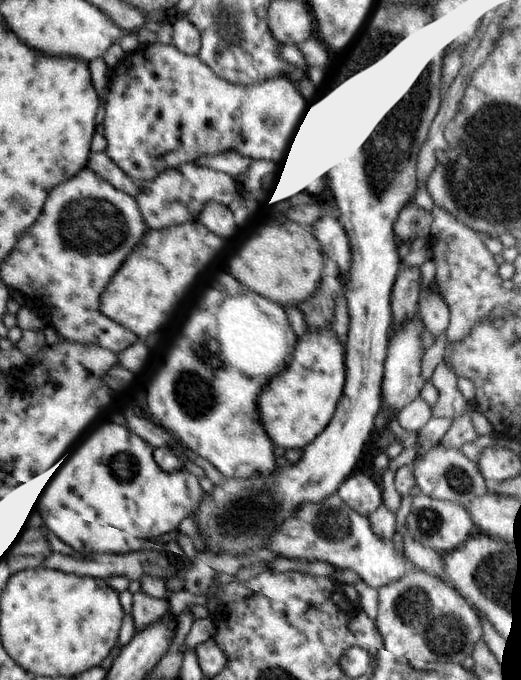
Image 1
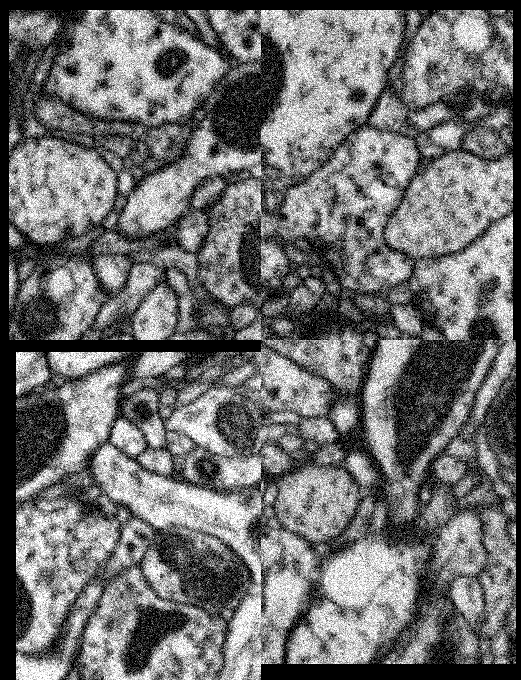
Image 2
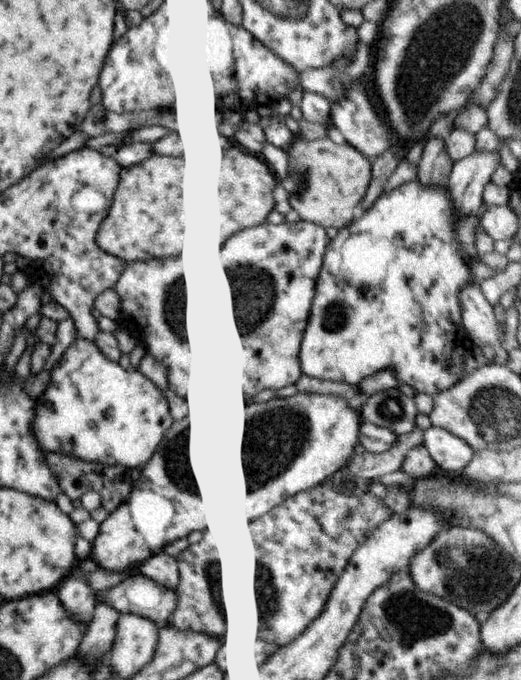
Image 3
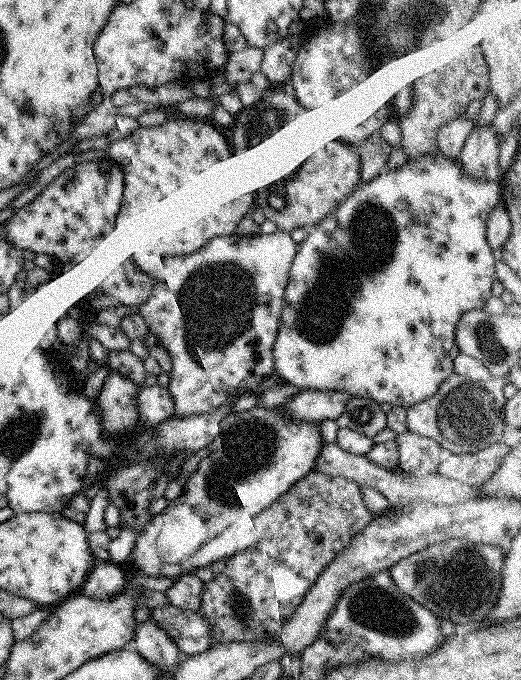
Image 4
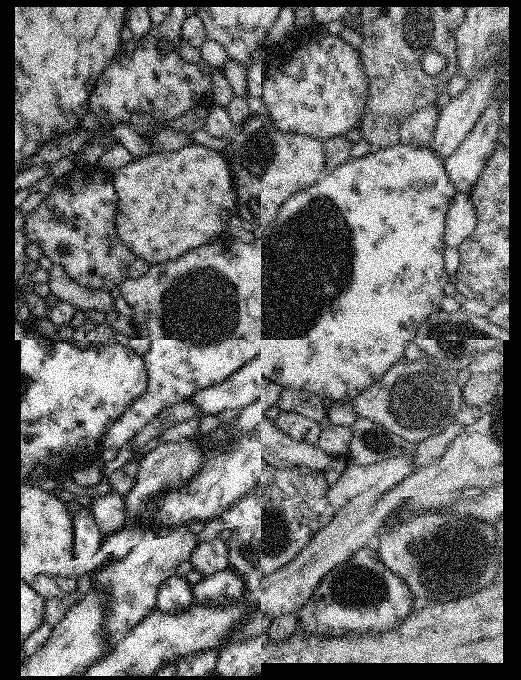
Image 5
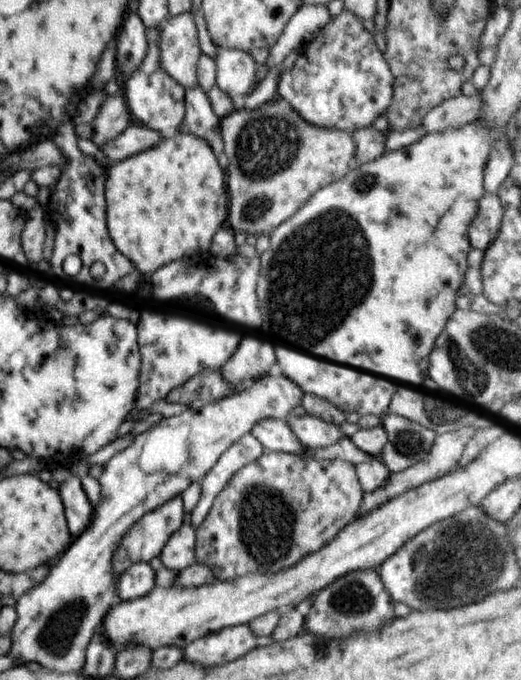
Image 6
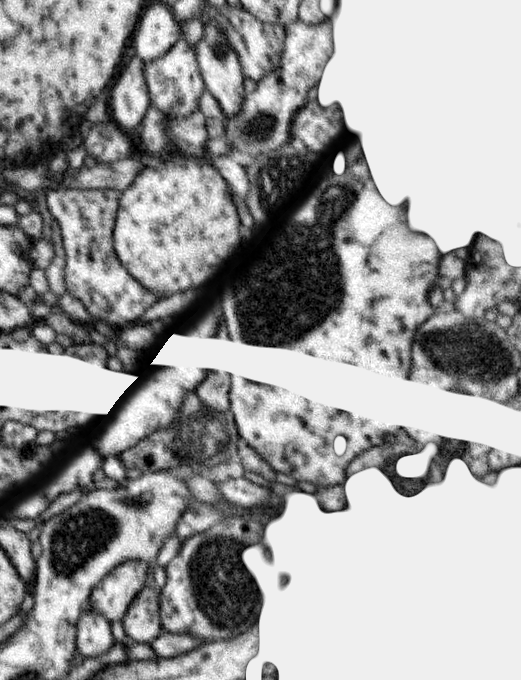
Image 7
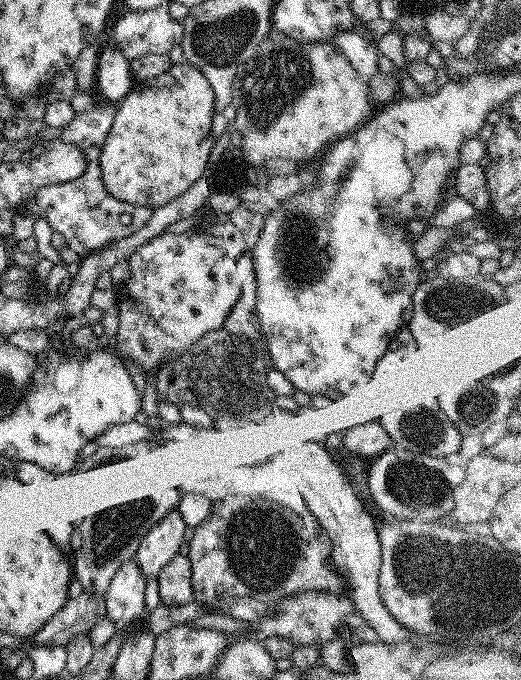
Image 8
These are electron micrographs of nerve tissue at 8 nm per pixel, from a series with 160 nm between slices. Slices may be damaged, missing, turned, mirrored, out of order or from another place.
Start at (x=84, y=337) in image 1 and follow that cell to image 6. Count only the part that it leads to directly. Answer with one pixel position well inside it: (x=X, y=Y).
(x=78, y=209)

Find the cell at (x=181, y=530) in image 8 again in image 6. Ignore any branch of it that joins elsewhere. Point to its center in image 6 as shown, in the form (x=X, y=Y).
(x=146, y=539)

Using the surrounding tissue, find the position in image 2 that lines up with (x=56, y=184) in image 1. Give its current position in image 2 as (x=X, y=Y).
(x=357, y=126)

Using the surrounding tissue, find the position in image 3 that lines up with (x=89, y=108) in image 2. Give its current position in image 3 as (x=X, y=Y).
(x=54, y=462)

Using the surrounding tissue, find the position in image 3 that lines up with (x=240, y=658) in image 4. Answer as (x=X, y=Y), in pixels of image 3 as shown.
(x=215, y=631)

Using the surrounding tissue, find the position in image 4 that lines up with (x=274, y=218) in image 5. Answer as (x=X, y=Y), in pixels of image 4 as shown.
(x=312, y=214)

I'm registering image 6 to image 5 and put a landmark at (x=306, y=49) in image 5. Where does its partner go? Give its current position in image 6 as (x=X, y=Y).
(x=331, y=51)

